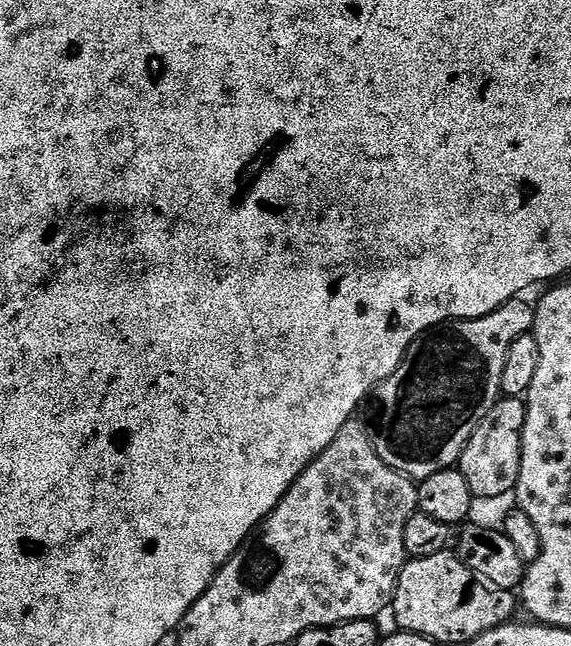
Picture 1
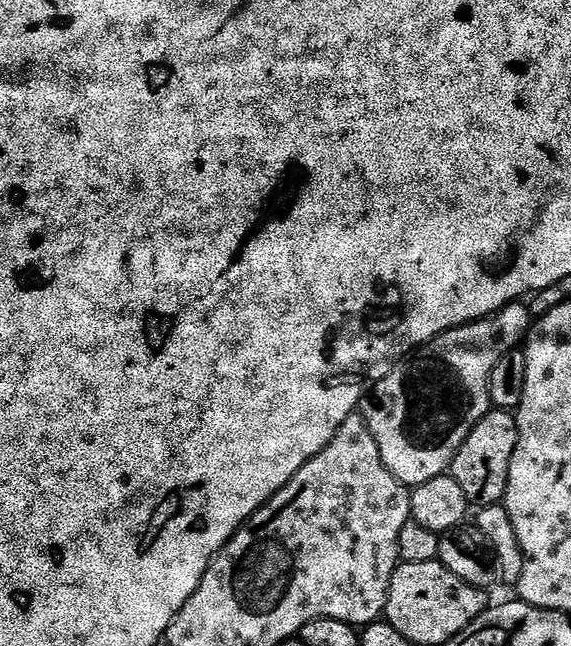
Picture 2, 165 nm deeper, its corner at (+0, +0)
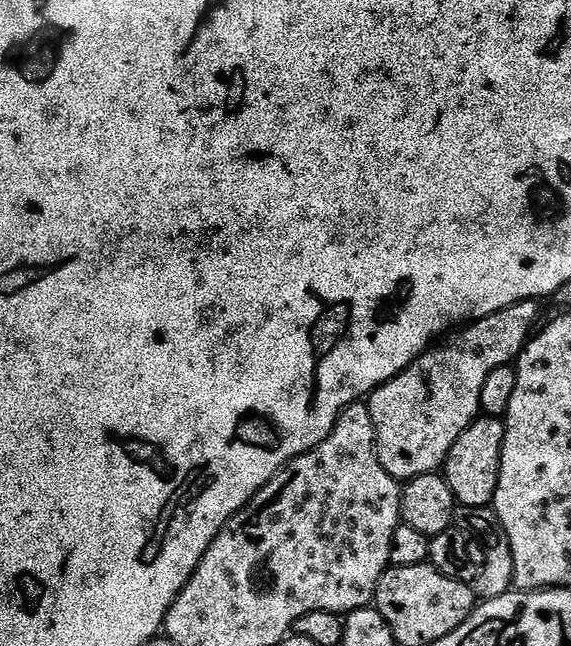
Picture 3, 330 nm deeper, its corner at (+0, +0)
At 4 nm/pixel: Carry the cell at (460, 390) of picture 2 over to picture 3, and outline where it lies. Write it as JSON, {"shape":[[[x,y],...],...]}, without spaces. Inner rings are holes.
{"shape":[[[523,300],[506,310],[498,310],[486,318],[471,321],[423,352],[409,368],[399,372],[367,397],[366,403],[376,427],[376,453],[386,474],[395,480],[407,482],[415,476],[436,472],[443,465],[454,442],[462,438],[462,430],[470,427],[476,417],[481,415],[480,399],[486,377],[498,370],[498,366],[512,364],[524,351],[537,327],[536,308],[537,301]]]}

